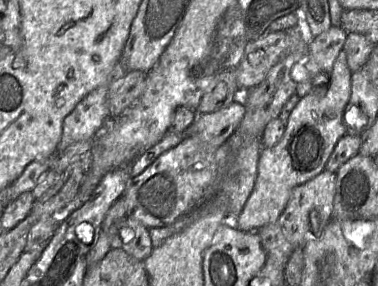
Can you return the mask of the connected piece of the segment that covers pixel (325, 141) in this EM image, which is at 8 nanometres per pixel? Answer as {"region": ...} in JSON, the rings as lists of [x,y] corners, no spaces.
{"region":[[[342,49],[333,64],[326,93],[324,95],[318,95],[310,92],[300,98],[288,118],[282,139],[273,147],[262,148],[254,189],[235,223],[238,229],[257,232],[261,227],[274,223],[285,209],[293,189],[313,179],[325,170],[326,163],[337,142],[347,132],[344,114],[348,109],[351,95],[351,75],[352,72],[347,64],[346,52]]]}

